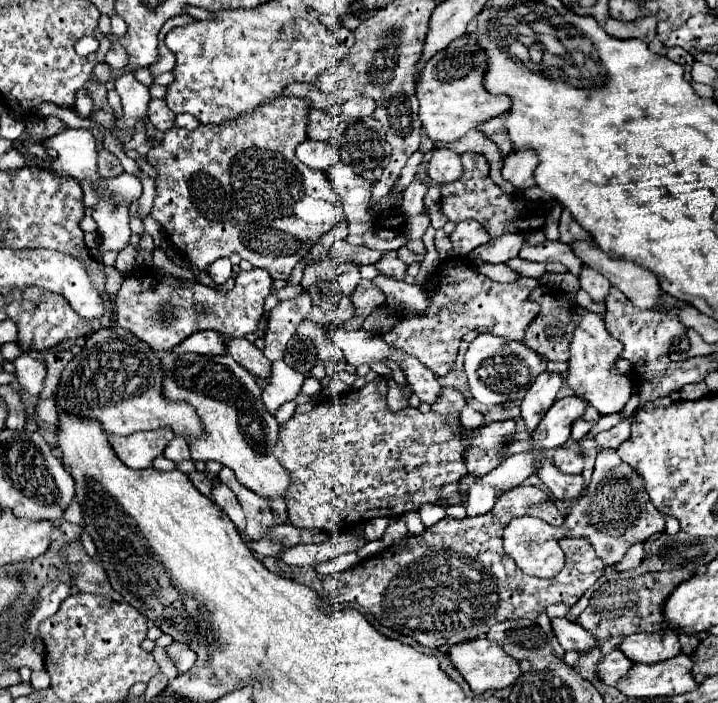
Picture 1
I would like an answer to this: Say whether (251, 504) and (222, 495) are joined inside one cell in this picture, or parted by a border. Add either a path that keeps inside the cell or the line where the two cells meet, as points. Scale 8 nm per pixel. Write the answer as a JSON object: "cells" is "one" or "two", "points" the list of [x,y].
{"cells":"two","points":[[217,481],[229,486],[234,491],[247,520],[247,540]]}

